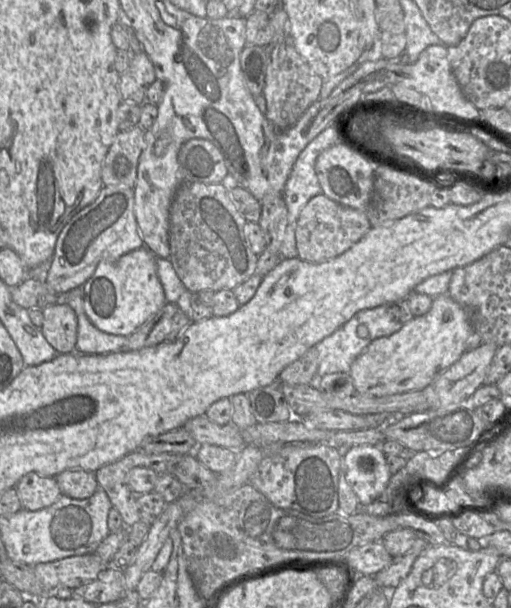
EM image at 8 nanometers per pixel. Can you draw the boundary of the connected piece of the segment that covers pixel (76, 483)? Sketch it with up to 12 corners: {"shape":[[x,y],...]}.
{"shape":[[68,469],[54,477],[61,492],[90,498],[98,488],[95,472]]}

